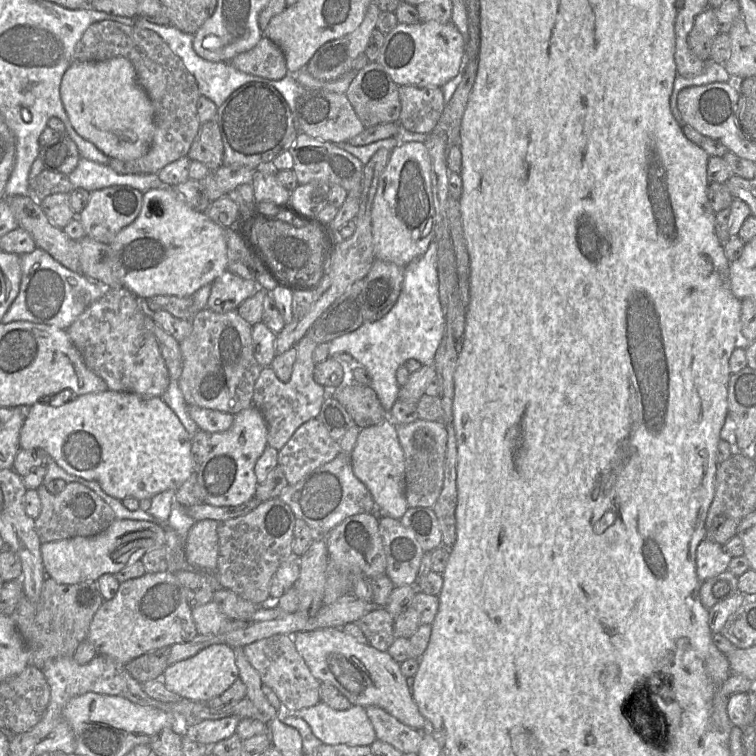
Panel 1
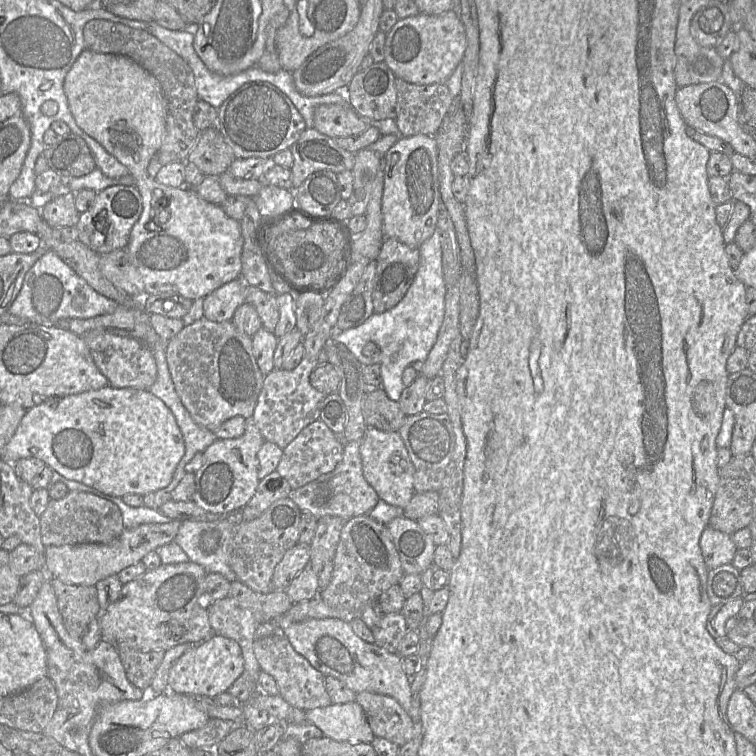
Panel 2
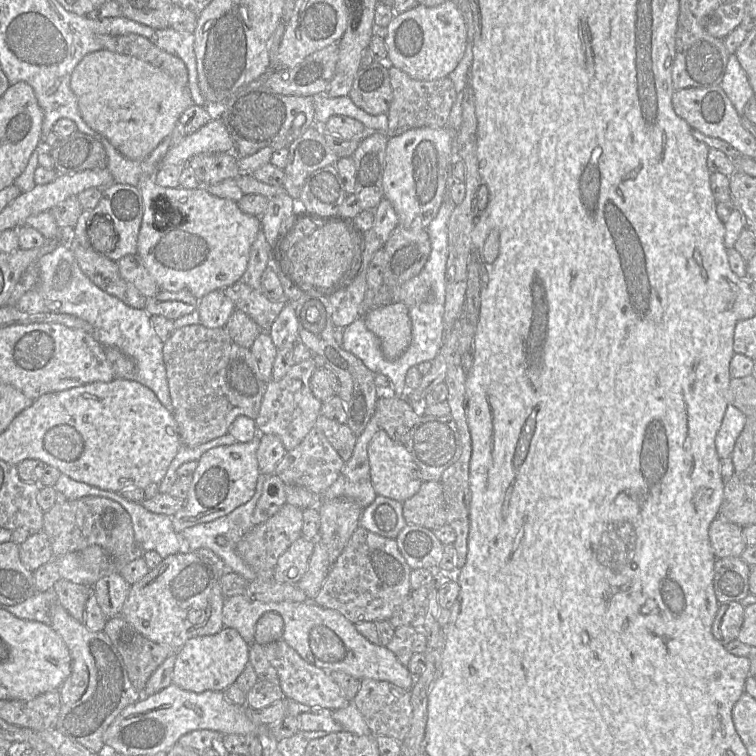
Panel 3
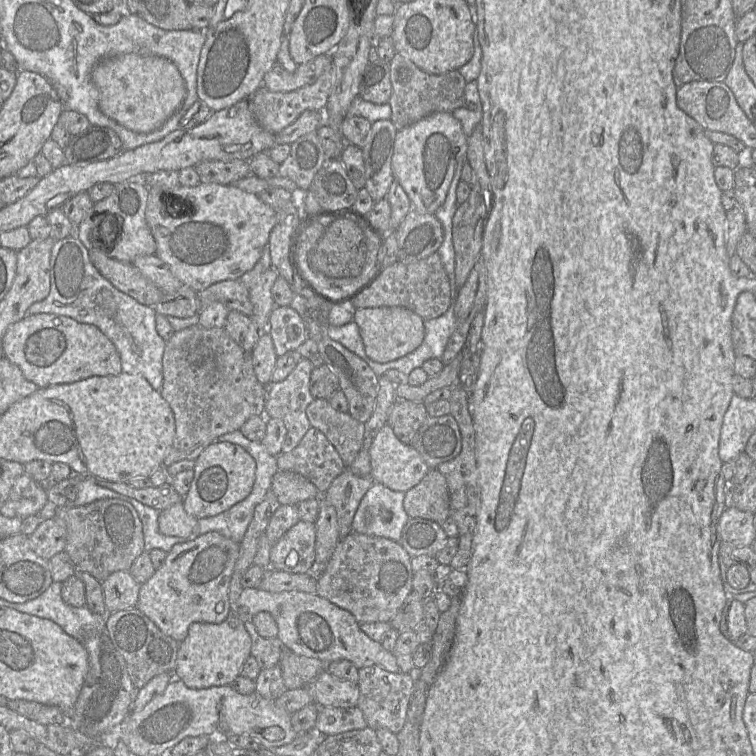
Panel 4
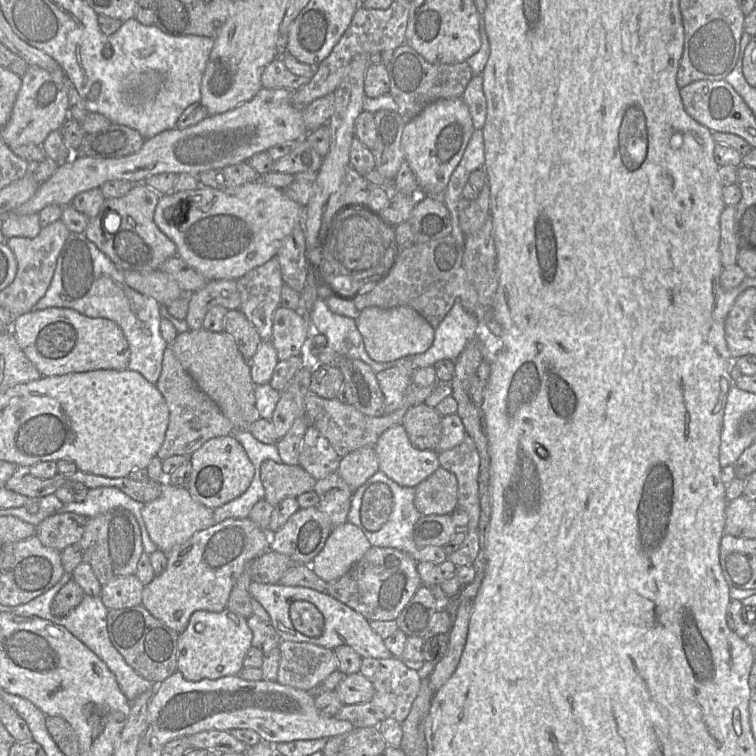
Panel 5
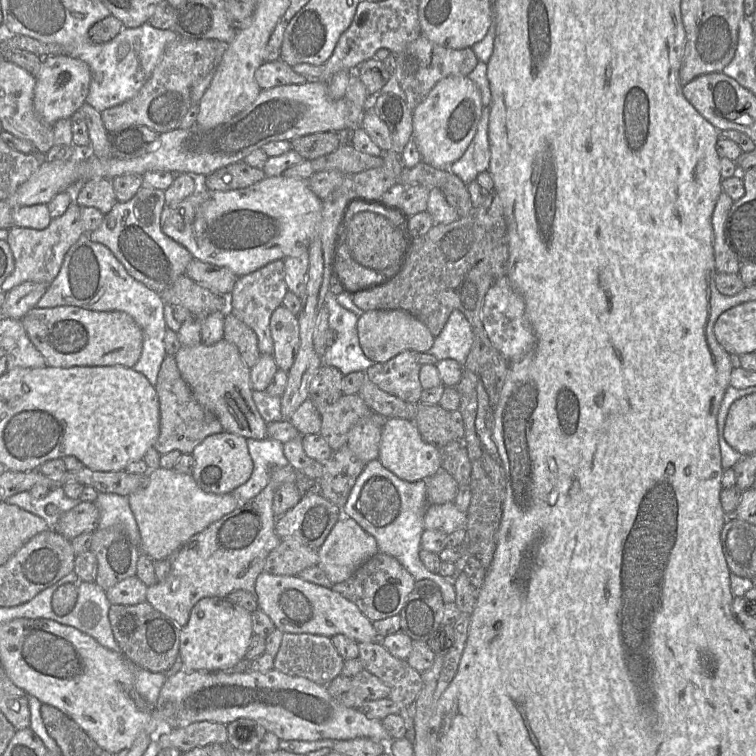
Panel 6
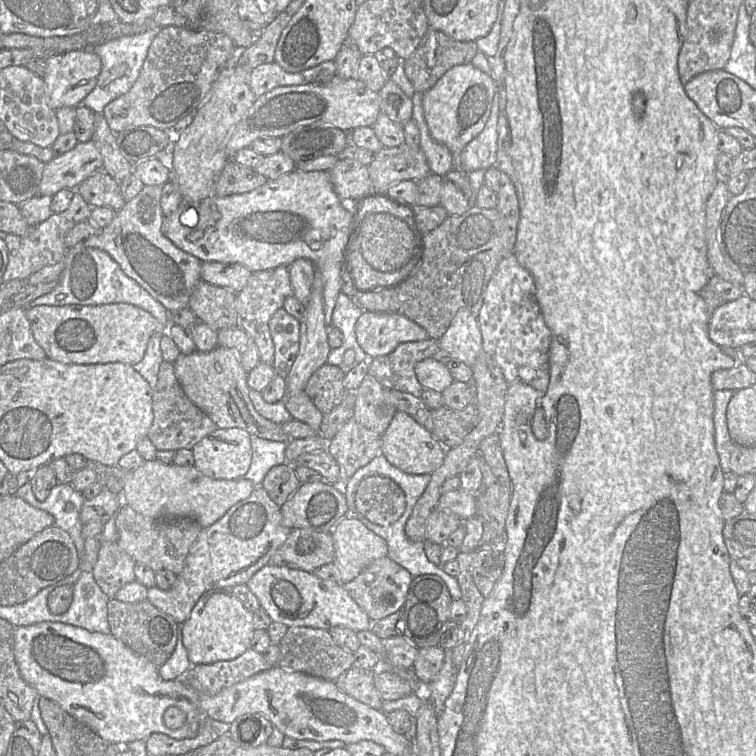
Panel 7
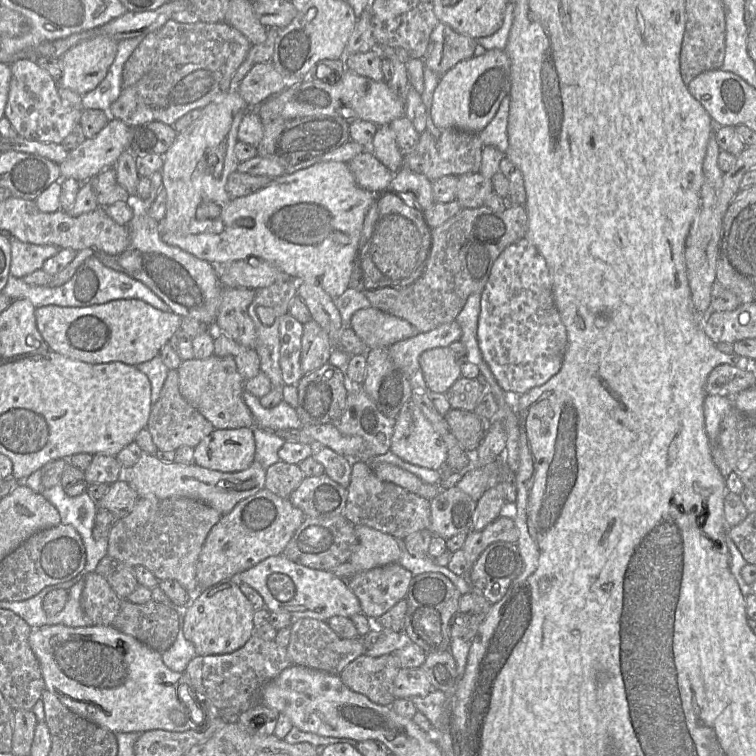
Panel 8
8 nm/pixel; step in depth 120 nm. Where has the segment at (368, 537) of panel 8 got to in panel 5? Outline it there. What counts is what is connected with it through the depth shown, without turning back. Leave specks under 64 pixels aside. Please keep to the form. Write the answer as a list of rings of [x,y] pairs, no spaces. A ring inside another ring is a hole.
[[[348,521],[333,528],[323,549],[313,558],[311,568],[325,582],[345,575],[372,545],[361,529]]]

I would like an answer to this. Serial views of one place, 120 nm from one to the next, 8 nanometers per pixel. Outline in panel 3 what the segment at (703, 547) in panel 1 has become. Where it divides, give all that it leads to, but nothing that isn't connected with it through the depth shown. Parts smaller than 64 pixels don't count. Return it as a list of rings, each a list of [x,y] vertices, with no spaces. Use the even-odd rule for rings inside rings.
[[[719,515],[710,524],[708,533],[716,559],[723,557],[741,558],[747,546],[743,538],[742,527]]]

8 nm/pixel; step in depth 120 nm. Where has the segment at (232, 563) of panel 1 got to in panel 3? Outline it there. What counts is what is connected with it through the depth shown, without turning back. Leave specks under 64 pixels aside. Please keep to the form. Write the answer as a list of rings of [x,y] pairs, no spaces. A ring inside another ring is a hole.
[[[285,503],[274,515],[266,521],[254,525],[244,534],[236,545],[236,552],[246,565],[263,581],[274,579],[274,570],[278,558],[302,536],[303,509]]]

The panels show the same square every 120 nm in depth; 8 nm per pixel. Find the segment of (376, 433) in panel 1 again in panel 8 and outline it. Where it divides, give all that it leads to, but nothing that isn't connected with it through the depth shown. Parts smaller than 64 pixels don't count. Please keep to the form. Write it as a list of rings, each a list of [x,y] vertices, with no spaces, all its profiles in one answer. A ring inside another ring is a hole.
[[[410,399],[395,418],[390,451],[402,460],[439,470],[447,459],[447,446],[420,408]]]

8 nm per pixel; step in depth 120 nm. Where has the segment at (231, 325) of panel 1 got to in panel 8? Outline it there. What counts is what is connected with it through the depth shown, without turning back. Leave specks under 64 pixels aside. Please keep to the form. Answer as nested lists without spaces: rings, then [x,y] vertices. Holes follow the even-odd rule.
[[[168,371],[159,398],[152,405],[147,423],[153,442],[159,450],[176,450],[181,446],[196,447],[215,428],[198,410],[192,407],[181,395],[178,371]]]

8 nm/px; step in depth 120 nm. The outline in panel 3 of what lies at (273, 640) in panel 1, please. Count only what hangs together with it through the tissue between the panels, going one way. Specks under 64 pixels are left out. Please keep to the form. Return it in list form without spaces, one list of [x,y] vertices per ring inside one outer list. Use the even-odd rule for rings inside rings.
[[[282,638],[266,644],[263,647],[268,661],[277,671],[284,698],[300,704],[318,706],[331,710],[342,708],[350,703],[343,695],[340,687],[323,669],[305,661]]]

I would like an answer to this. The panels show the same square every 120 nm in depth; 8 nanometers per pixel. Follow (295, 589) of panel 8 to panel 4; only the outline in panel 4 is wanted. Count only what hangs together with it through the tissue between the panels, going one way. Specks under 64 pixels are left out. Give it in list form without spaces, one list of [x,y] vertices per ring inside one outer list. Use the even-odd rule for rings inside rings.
[[[245,588],[239,599],[243,613],[251,618],[259,612],[270,613],[278,626],[278,639],[298,655],[319,659],[327,665],[348,660],[358,669],[379,666],[392,673],[401,672],[395,655],[364,633],[350,612],[317,594],[300,591],[272,593],[260,588]]]

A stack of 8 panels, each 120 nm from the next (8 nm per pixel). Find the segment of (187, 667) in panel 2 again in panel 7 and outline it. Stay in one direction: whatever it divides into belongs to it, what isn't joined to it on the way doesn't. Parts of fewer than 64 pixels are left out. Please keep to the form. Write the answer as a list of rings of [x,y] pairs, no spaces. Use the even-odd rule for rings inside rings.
[[[231,589],[205,592],[182,624],[183,643],[192,665],[233,660],[250,648],[255,630],[253,612],[246,609]]]

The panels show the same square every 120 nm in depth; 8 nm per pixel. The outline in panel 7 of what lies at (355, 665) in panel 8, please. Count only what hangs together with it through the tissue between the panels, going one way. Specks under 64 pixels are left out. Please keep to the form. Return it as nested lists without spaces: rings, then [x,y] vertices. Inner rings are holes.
[[[350,667],[334,683],[343,693],[373,709],[381,710],[383,700],[374,685],[373,669]]]

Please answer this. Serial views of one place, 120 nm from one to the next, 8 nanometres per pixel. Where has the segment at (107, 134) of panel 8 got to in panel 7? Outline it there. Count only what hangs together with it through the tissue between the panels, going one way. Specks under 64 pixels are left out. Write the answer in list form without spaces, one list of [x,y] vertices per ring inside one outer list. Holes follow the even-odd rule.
[[[78,142],[72,150],[45,164],[38,195],[54,196],[62,189],[76,189],[102,169],[103,157],[95,142]]]

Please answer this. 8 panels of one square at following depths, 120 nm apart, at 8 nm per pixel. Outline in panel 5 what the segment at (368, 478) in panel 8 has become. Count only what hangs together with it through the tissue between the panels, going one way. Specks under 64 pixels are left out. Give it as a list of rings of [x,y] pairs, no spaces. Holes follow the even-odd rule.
[[[367,483],[361,492],[360,520],[371,532],[376,532],[387,522],[394,507],[394,498],[384,483]]]

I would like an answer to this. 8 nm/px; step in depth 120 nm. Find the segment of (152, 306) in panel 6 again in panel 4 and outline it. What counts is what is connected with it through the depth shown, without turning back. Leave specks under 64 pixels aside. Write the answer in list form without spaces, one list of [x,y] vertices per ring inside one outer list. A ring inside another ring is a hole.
[[[74,234],[56,240],[50,255],[50,292],[40,302],[33,303],[28,309],[28,315],[49,313],[68,316],[80,323],[92,324],[99,328],[115,345],[121,359],[122,372],[139,374],[150,385],[160,391],[163,385],[162,359],[166,341],[156,330],[156,311],[153,307],[145,306],[137,302],[131,296],[115,288],[93,266],[89,259],[88,250]]]

